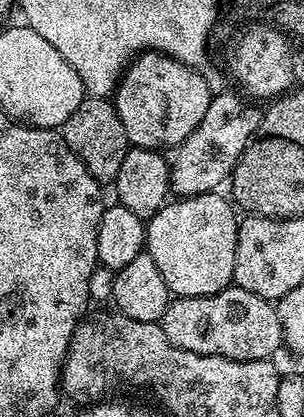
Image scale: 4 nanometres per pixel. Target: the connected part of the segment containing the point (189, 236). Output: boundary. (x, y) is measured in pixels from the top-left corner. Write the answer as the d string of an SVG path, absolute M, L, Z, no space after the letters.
M212 192L188 198L176 197L152 218L146 219L145 252L153 256L157 272L161 272L168 291L174 297L209 296L232 285L240 219L235 218L236 207L221 195Z

